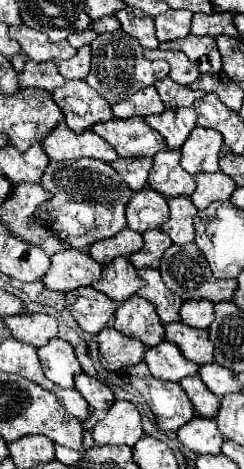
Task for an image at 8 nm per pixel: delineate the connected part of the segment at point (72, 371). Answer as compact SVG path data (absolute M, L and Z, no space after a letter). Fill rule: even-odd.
M51 338L43 348L39 348L39 360L45 376L61 388L73 388L75 374L83 372L73 346L61 338Z

